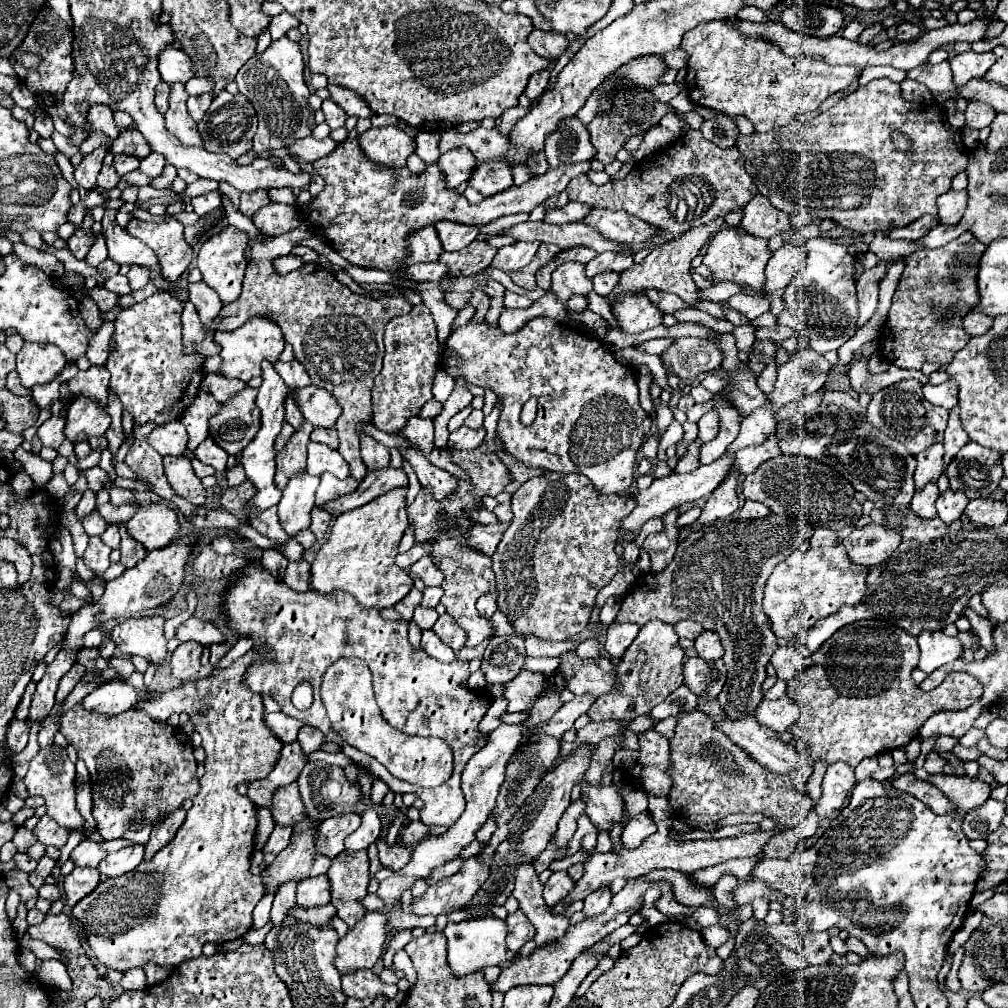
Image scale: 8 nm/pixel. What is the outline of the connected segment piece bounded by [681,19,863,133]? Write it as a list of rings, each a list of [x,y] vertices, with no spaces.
[[[727,19],[703,21],[699,27],[693,27],[689,33],[685,33],[681,47],[689,53],[689,67],[685,77],[689,99],[695,105],[709,107],[727,115],[743,115],[753,123],[755,131],[759,133],[787,125],[801,113],[815,111],[821,105],[821,101],[825,101],[829,95],[837,91],[847,89],[863,73],[861,67],[829,65],[821,57],[809,57],[809,55],[789,57],[779,49],[777,43],[767,41],[763,37],[743,35],[741,31],[733,29],[727,23]]]

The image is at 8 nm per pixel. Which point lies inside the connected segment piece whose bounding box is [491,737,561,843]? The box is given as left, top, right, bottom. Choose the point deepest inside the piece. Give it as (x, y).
(525, 772)

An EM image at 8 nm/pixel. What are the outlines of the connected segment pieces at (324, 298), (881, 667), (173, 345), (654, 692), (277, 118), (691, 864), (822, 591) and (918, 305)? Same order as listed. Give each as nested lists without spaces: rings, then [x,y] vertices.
[[[302,223],[293,231],[276,236],[275,239],[271,239],[267,243],[255,243],[253,249],[251,249],[253,261],[247,265],[245,279],[243,279],[243,293],[241,293],[239,301],[223,305],[215,331],[235,331],[241,325],[245,325],[251,317],[267,317],[267,319],[275,321],[281,327],[283,339],[293,347],[295,359],[299,363],[303,363],[303,367],[307,369],[313,385],[317,385],[321,389],[327,389],[329,393],[335,393],[339,405],[343,407],[343,415],[339,417],[339,421],[335,425],[335,429],[339,433],[339,449],[337,451],[349,463],[351,475],[357,481],[361,481],[367,475],[367,467],[363,465],[361,453],[359,453],[359,437],[363,433],[359,429],[359,425],[373,421],[371,387],[373,387],[375,375],[381,371],[385,325],[387,325],[387,321],[391,317],[409,313],[411,305],[401,295],[399,297],[379,299],[379,301],[355,295],[351,289],[347,289],[343,283],[339,283],[333,273],[329,273],[321,265],[301,265],[299,269],[295,269],[295,271],[291,271],[287,275],[277,275],[275,269],[273,269],[273,259],[278,258],[281,254],[289,254],[295,244],[312,236],[311,229],[307,229],[305,223]]]
[[[877,619],[855,621],[839,629],[835,637],[829,637],[829,641],[825,641],[821,649],[813,653],[811,659],[813,665],[787,683],[787,695],[791,695],[801,707],[799,721],[795,721],[789,731],[793,733],[793,741],[799,753],[811,759],[809,765],[815,765],[819,759],[823,759],[825,765],[843,761],[851,767],[857,767],[865,757],[875,757],[879,753],[889,753],[905,747],[917,737],[921,725],[931,715],[949,709],[967,709],[983,693],[983,685],[975,677],[963,672],[949,673],[943,683],[931,691],[919,689],[919,685],[911,677],[911,671],[919,663],[917,639],[897,625]]]
[[[155,293],[121,311],[115,319],[113,339],[117,341],[117,351],[109,353],[105,367],[111,373],[109,387],[121,399],[123,409],[135,417],[135,423],[155,421],[163,425],[171,419],[181,419],[197,395],[203,365],[195,357],[183,357],[181,313],[183,303],[177,297]]]
[[[659,619],[649,621],[641,627],[637,639],[629,645],[627,653],[617,665],[617,677],[621,689],[599,697],[587,711],[587,717],[593,723],[603,721],[631,721],[639,715],[649,715],[655,705],[659,705],[669,693],[683,685],[683,659],[685,651],[679,647],[679,637],[671,623]]]
[[[281,37],[279,41],[271,43],[263,55],[251,57],[239,69],[235,77],[239,91],[251,101],[259,117],[259,129],[253,137],[253,151],[257,155],[269,149],[289,147],[297,139],[311,135],[315,127],[315,111],[307,103],[311,91],[305,83],[303,69],[305,69],[305,63],[303,63],[299,43],[293,43],[287,37]]]
[[[647,795],[647,799],[649,799],[649,813],[655,817],[655,821],[659,821],[659,831],[655,835],[647,837],[637,849],[625,849],[623,847],[619,853],[591,851],[589,861],[585,861],[585,875],[577,881],[575,893],[571,893],[571,903],[585,899],[589,893],[593,893],[605,885],[611,885],[613,879],[617,879],[617,877],[629,881],[629,879],[639,879],[639,877],[643,877],[651,871],[659,871],[659,869],[673,869],[673,871],[681,871],[681,873],[689,875],[689,873],[695,873],[699,869],[725,863],[729,859],[761,857],[763,847],[773,837],[773,831],[755,831],[755,833],[745,833],[745,835],[729,837],[729,839],[679,843],[679,841],[669,839],[669,835],[667,835],[675,815],[673,808],[669,805],[669,799],[667,797],[655,797],[655,795]]]
[[[843,545],[811,547],[805,553],[791,553],[773,569],[765,587],[763,609],[771,619],[773,633],[781,639],[795,641],[801,631],[811,629],[819,619],[835,613],[841,605],[855,605],[863,599],[863,593],[867,593],[865,577],[867,569],[851,565]]]
[[[963,233],[945,247],[921,249],[905,259],[905,269],[887,315],[887,327],[879,337],[881,353],[889,363],[901,369],[921,369],[927,361],[947,365],[953,355],[969,343],[971,337],[963,331],[961,319],[979,303],[977,271],[983,249],[987,247],[975,241],[971,233]]]

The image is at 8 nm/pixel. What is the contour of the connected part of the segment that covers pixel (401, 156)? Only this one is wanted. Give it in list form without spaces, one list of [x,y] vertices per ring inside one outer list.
[[[371,127],[359,135],[361,149],[369,159],[389,167],[405,167],[405,161],[415,153],[415,139],[397,127]]]

